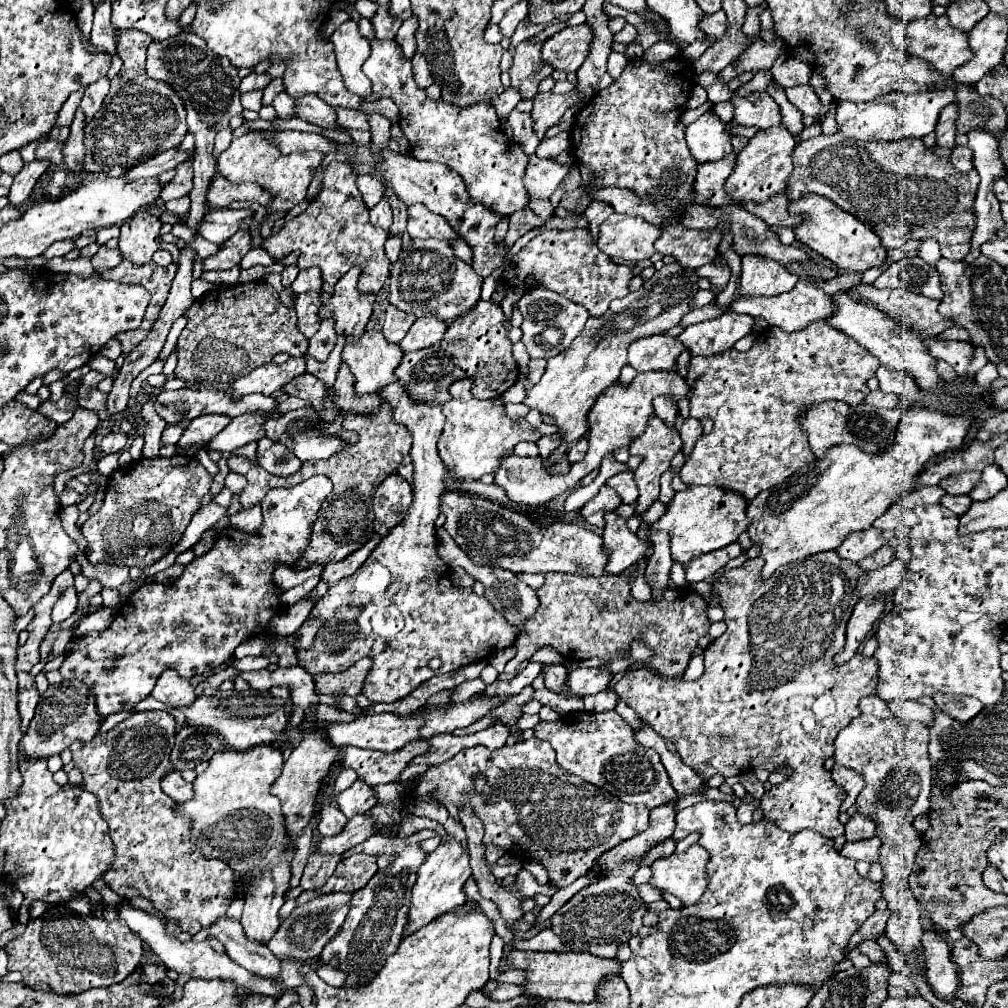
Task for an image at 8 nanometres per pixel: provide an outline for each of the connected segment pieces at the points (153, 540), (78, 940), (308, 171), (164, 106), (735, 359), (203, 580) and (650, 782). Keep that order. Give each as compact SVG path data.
M190 456L142 458L118 468L106 486L106 496L96 514L92 514L82 534L90 544L88 560L118 566L146 568L168 554L182 538L192 514L200 508L202 498L210 492L212 478L206 468Z
M56 908L56 916L52 916L48 910L32 918L24 930L24 934L16 940L12 940L8 946L4 946L8 954L8 970L20 972L24 976L26 984L40 984L46 982L52 986L56 994L78 994L90 988L100 986L112 986L128 978L138 966L142 958L142 940L122 922L120 918L114 922L108 922L104 918L92 918L92 916L78 916L70 910Z
M250 132L246 136L234 138L230 148L220 154L218 170L230 182L258 182L260 186L266 186L266 190L274 194L274 202L266 208L268 214L272 214L276 210L292 210L298 202L306 198L308 184L314 176L314 170L320 166L322 158L324 154L318 150L282 154L274 144L270 132L262 132L262 134Z
M118 30L116 52L122 58L122 70L112 78L110 92L96 116L86 124L84 136L84 172L106 172L108 176L122 176L122 172L146 162L148 158L178 146L186 132L186 108L180 96L166 84L152 80L146 74L144 50L150 40L144 34Z
M814 322L806 330L798 332L784 332L776 326L770 326L756 336L756 342L748 352L738 352L732 348L716 356L692 358L686 380L694 392L690 400L690 416L708 416L714 420L714 428L710 434L698 438L690 456L684 460L680 470L682 482L732 488L742 492L746 500L756 498L762 490L774 488L778 482L784 482L802 466L814 462L814 454L796 420L804 406L824 400L842 400L850 406L860 404L870 392L866 382L876 374L878 366L880 360L876 356L872 356L854 338L826 322Z
M312 476L298 486L270 490L262 500L264 524L258 532L248 534L236 528L226 528L212 546L212 550L202 558L194 558L172 586L164 586L160 582L142 584L136 592L128 596L110 628L86 634L76 646L76 650L66 656L64 664L60 666L62 676L80 678L82 682L86 682L96 694L98 712L106 718L114 712L128 710L146 696L150 696L158 676L166 668L174 668L182 678L192 678L194 674L200 674L208 668L230 662L236 646L240 646L246 638L252 638L256 634L268 634L270 620L282 608L282 590L272 582L272 572L280 564L292 568L294 562L302 558L310 542L312 524L316 522L318 510L328 494L330 478L326 476Z
M614 710L602 714L578 712L564 716L558 722L540 722L534 726L534 736L552 744L556 762L564 770L608 790L626 804L646 804L648 808L656 808L678 800L658 752L640 746L634 740L632 728Z

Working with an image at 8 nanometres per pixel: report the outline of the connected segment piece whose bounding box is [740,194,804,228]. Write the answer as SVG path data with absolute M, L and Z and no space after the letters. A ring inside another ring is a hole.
M786 194L772 196L770 200L766 200L762 204L760 202L742 202L740 206L746 208L756 218L764 220L768 226L788 226L788 228L792 228L794 224L798 224L798 222L804 220L802 216L792 216L788 212L790 200L786 198Z

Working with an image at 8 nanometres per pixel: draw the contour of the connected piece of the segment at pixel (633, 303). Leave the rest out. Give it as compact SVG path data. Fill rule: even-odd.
M678 262L656 270L656 274L646 280L640 290L630 292L622 300L612 300L606 314L588 318L584 330L574 338L574 342L564 352L548 360L544 376L532 390L528 390L524 404L536 408L542 414L552 414L556 418L556 426L566 434L564 440L576 442L590 428L588 414L592 406L608 388L618 382L622 366L628 364L628 346L638 338L664 334L666 330L678 326L682 316L690 312L690 304L696 292L696 270L684 268Z

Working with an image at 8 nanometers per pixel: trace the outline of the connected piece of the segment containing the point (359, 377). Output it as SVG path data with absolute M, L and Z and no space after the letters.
M366 330L358 340L346 342L342 362L346 362L356 376L356 394L368 394L398 382L392 374L402 362L404 352L398 344L390 344L382 332Z

